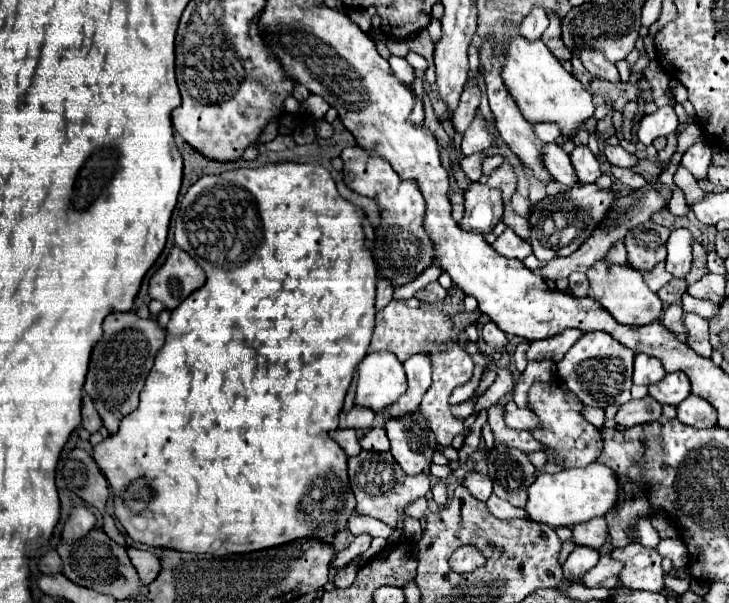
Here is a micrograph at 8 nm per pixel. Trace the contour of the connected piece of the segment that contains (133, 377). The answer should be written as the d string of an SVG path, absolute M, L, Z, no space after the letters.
M116 312L104 320L104 336L92 350L84 390L92 398L104 428L110 434L116 434L120 420L138 408L138 396L162 346L164 330L154 318L142 320L134 312Z

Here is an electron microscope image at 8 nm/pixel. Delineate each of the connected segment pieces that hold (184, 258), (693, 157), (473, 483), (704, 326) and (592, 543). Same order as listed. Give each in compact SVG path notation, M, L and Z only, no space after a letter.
M172 248L166 262L150 278L148 294L168 310L174 310L188 294L204 286L204 282L204 270L184 250Z
M698 142L698 144L692 144L684 156L682 156L682 162L680 162L684 168L688 168L698 181L702 178L706 178L706 172L708 172L708 166L710 166L710 146L706 146L704 142Z
M470 472L466 478L464 478L464 486L478 498L478 500L488 500L492 496L492 482L488 476L484 474L478 474L478 472Z
M686 312L682 320L684 320L686 332L688 332L688 346L694 352L698 352L700 356L710 358L712 346L708 342L708 320L698 316L698 314L692 314L692 312Z
M592 518L590 522L584 524L576 524L572 528L572 540L578 546L588 546L594 550L600 550L600 546L604 544L606 536L608 536L608 528L606 528L606 520L604 518Z

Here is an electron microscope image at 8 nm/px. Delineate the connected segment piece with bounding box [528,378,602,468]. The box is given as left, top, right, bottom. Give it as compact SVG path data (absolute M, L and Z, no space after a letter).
M554 378L552 384L534 384L530 388L528 402L530 402L530 408L542 420L542 428L534 430L532 436L540 440L544 446L558 450L560 456L564 458L566 468L586 466L588 462L594 462L600 456L600 450L602 450L600 430L580 416L580 400L572 392L568 392L568 388L560 378Z

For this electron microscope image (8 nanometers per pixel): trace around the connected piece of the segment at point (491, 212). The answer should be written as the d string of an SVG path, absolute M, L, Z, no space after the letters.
M470 182L464 192L464 218L458 222L464 230L488 234L502 218L502 192L482 182Z

